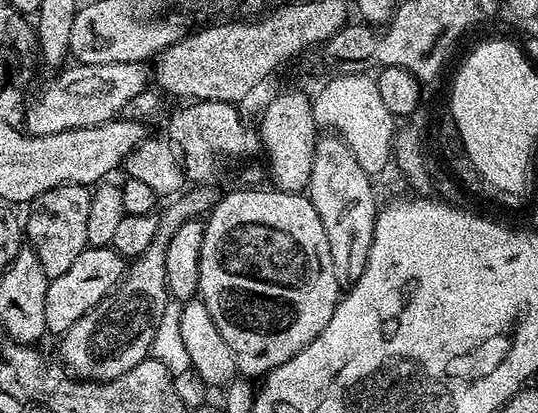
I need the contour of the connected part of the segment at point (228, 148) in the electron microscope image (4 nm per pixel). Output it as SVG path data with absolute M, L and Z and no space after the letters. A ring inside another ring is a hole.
M190 101L183 107L186 108L170 119L168 138L180 148L182 167L191 184L217 184L217 179L228 174L238 162L246 163L257 157L258 150L263 150L261 134L242 120L235 104Z

